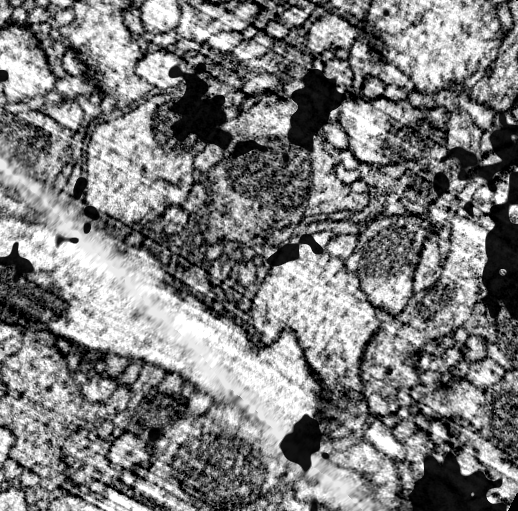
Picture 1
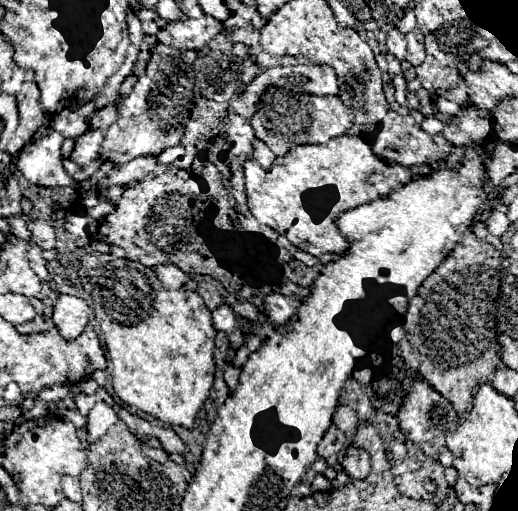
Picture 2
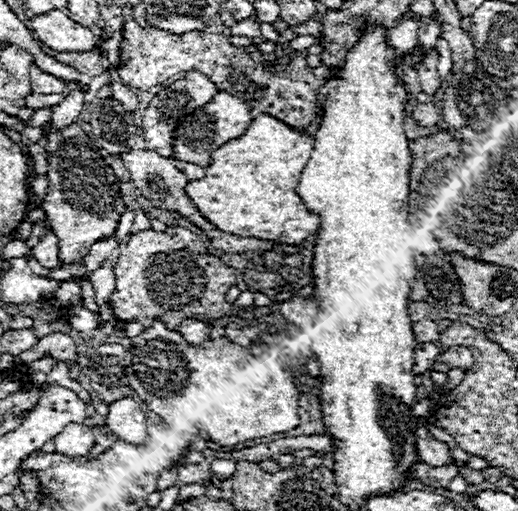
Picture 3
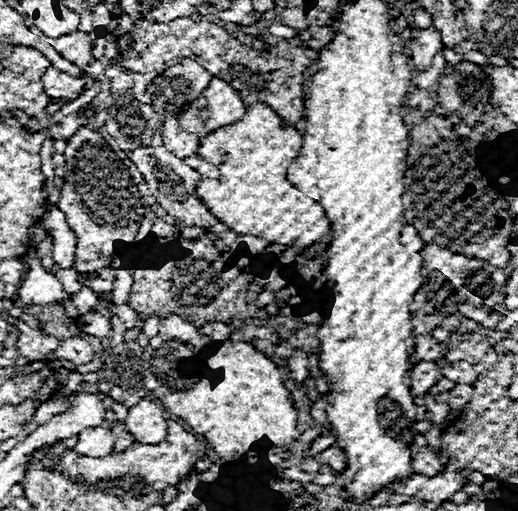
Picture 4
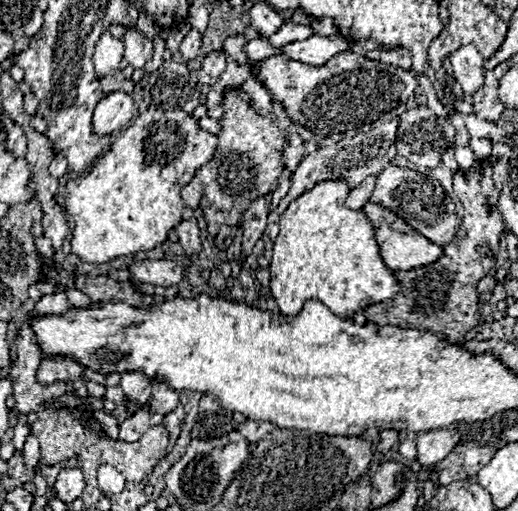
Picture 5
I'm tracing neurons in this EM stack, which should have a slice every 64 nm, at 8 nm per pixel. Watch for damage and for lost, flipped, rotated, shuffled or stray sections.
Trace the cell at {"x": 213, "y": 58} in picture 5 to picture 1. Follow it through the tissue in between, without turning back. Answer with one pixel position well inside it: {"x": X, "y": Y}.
{"x": 261, "y": 83}

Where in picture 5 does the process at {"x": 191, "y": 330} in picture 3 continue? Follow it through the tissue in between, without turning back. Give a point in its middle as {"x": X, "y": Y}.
{"x": 191, "y": 194}

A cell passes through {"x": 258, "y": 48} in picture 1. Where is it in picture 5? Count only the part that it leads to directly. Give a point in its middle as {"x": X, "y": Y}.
{"x": 189, "y": 46}

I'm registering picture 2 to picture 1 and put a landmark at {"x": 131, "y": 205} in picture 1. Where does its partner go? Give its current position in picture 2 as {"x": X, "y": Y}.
{"x": 200, "y": 373}

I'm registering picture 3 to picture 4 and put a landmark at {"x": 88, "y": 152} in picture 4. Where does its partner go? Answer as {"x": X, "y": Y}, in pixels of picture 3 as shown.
{"x": 70, "y": 150}

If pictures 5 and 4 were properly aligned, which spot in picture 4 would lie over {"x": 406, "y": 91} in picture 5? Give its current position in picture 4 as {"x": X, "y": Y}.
{"x": 89, "y": 141}

